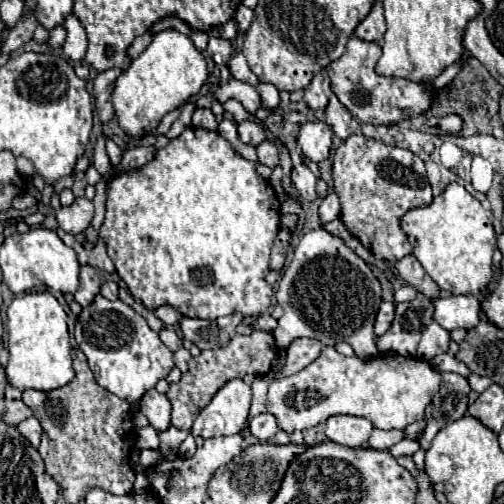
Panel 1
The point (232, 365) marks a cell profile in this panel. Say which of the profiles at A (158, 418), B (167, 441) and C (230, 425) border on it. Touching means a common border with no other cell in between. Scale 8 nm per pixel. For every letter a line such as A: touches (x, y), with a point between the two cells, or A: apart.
A: touches (171, 408)
B: touches (180, 428)
C: touches (212, 398)

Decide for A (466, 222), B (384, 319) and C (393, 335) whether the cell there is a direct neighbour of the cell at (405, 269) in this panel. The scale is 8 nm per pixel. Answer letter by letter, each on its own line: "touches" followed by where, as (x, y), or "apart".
A: touches (425, 271)
B: apart
C: touches (425, 295)

